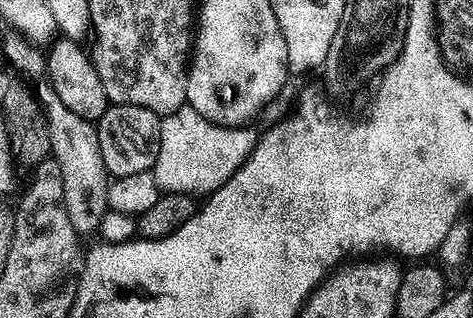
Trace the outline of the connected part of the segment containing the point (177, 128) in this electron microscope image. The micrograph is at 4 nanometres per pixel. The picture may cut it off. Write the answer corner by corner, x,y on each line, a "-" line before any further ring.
190,105
166,114
159,122
161,139
155,160
155,182
163,193
210,195
220,189
255,150
260,130
252,127
228,127
206,121

